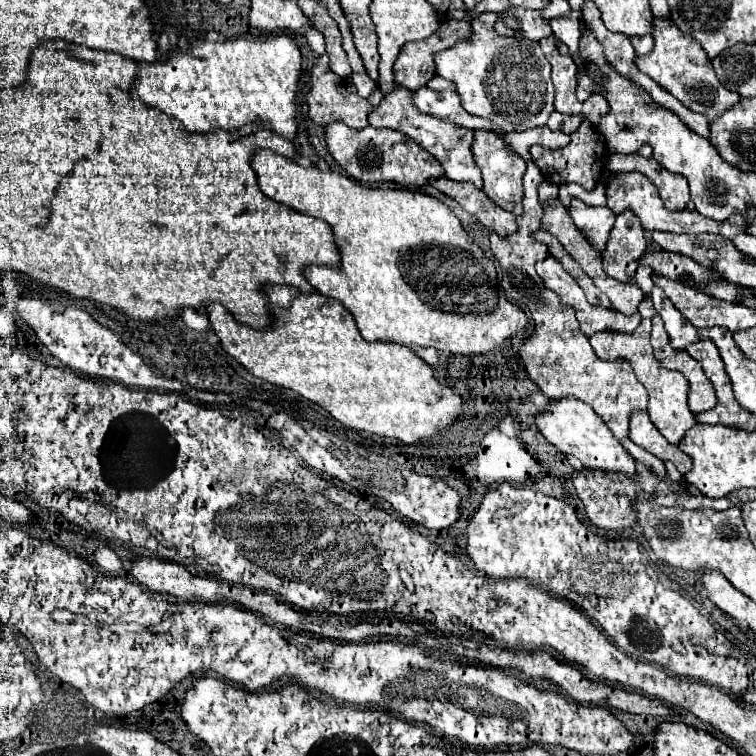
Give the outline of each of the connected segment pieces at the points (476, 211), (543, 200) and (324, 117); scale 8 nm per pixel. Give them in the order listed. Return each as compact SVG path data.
M438 177L438 179L432 179L430 183L438 191L452 197L462 209L472 213L486 229L494 231L496 235L506 237L518 229L518 225L514 223L514 215L498 207L494 201L490 201L490 197L486 197L486 193L476 185L450 181L448 177Z
M542 181L538 185L538 197L540 197L540 205L544 207L548 201L552 201L552 199L558 197L558 185L548 183L548 181Z
M324 53L318 63L314 65L312 69L312 89L310 93L306 95L306 101L310 105L310 119L316 121L318 125L330 125L330 123L336 123L336 121L342 121L349 127L356 130L364 129L368 125L368 113L370 110L378 106L382 100L382 92L379 87L376 88L375 92L375 103L371 103L369 98L364 99L356 93L354 89L354 83L350 79L344 79L344 77L338 77L336 73L332 73L328 69L328 55Z

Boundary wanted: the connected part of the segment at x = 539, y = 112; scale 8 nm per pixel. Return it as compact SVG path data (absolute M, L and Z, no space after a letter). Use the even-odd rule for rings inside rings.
M490 11L474 17L474 35L468 43L458 43L452 49L434 55L436 73L456 83L462 107L468 113L490 119L498 131L510 133L546 125L546 119L554 109L550 63L536 41L498 37L494 29L488 27L494 26L497 19L498 14Z

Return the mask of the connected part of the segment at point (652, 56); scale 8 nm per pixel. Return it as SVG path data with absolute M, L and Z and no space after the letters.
M654 19L654 49L648 55L636 57L634 63L638 65L638 69L642 73L646 73L648 77L652 77L658 85L666 87L668 93L672 93L682 105L686 105L688 109L702 113L708 121L712 121L714 117L722 115L726 109L730 109L734 103L738 103L742 97L740 93L734 93L730 89L726 89L714 69L710 59L706 57L706 51L692 39L682 35L682 31L672 25L670 21L658 21Z

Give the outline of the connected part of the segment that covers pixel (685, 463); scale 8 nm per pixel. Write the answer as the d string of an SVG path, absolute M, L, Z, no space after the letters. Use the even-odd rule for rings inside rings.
M646 411L632 413L632 417L630 417L630 439L636 445L650 451L652 455L656 455L658 459L672 461L680 473L690 471L690 465L692 465L690 457L662 437L662 433L654 427L654 423L650 421Z

